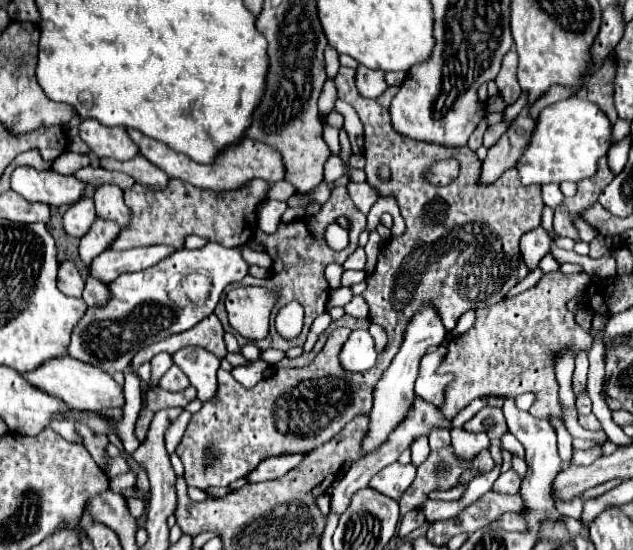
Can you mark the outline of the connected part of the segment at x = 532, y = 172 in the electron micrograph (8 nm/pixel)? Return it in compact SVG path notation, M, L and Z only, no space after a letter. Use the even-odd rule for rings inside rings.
M570 97L552 103L546 107L536 123L532 141L524 153L524 159L518 163L520 181L524 185L544 185L544 183L578 183L596 175L598 159L608 153L612 145L612 123L604 111L588 101L586 97Z

